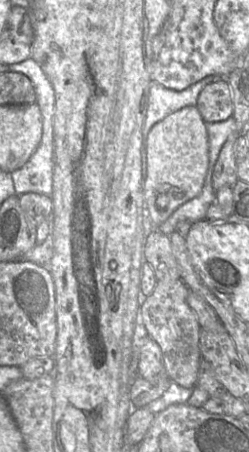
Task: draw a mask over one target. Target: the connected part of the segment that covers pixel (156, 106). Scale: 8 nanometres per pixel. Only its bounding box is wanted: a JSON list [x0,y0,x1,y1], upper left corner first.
[143,76,227,144]

